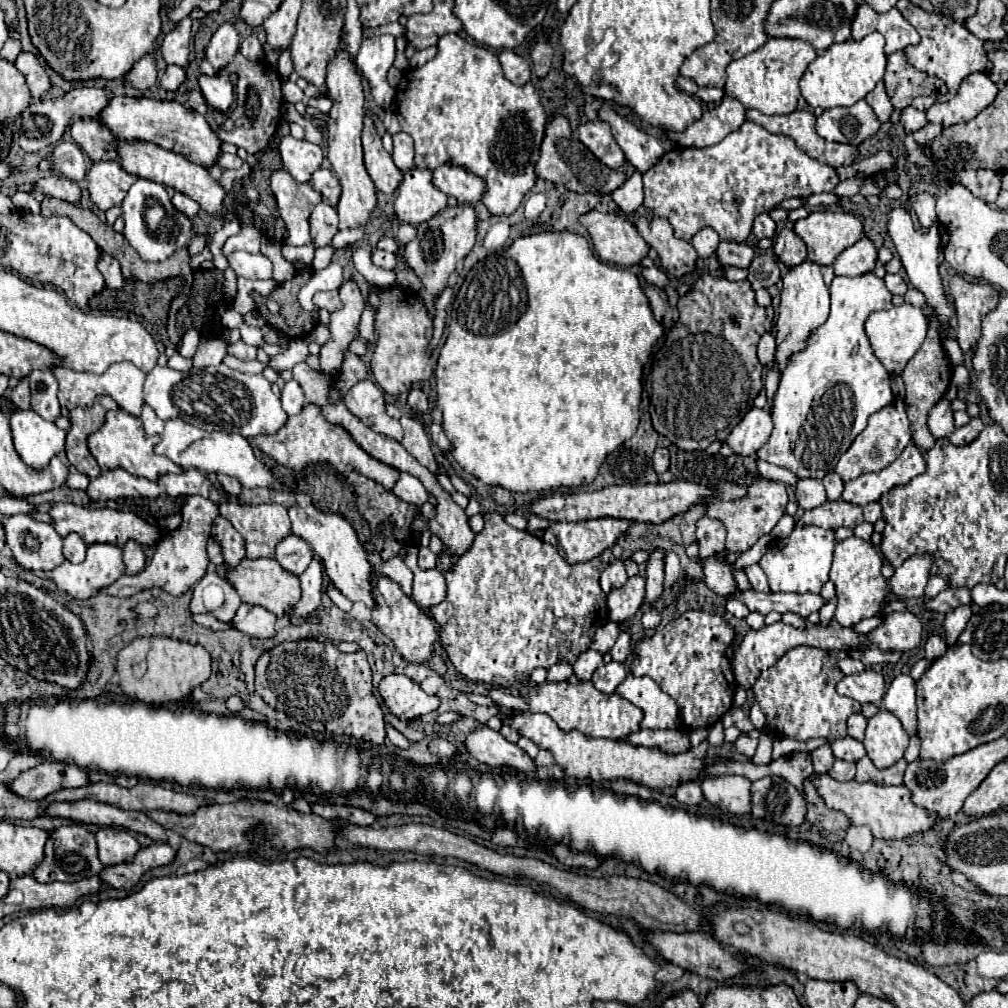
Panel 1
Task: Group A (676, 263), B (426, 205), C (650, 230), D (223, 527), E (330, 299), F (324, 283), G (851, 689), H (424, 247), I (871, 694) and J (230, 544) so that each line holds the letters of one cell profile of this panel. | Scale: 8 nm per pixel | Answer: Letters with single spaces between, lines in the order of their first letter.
A C
B
D J
E
F
G I
H

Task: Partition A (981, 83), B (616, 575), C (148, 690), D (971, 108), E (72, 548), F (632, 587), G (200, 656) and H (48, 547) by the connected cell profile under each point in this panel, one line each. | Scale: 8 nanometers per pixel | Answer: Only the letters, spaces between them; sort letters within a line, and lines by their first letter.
A D
B
C G
E
F
H

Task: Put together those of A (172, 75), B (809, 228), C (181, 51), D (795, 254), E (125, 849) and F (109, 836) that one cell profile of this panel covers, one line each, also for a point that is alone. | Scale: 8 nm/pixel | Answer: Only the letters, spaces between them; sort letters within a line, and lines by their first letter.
A
B
C
D
E F

